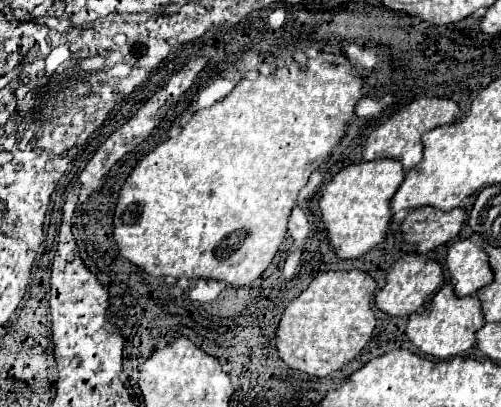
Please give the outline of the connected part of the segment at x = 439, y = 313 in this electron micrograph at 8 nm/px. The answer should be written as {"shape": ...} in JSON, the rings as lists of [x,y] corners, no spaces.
{"shape":[[[445,284],[431,300],[429,308],[425,308],[423,314],[411,314],[409,324],[407,324],[407,338],[411,340],[413,346],[417,346],[423,354],[435,356],[439,360],[449,360],[453,356],[459,356],[467,352],[475,344],[475,334],[477,330],[485,324],[483,312],[481,312],[481,302],[477,296],[467,296],[459,298],[453,292],[451,284]]]}

